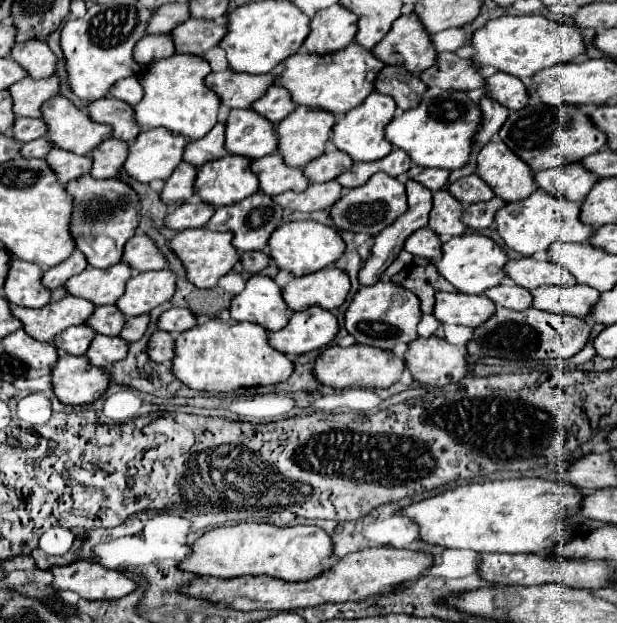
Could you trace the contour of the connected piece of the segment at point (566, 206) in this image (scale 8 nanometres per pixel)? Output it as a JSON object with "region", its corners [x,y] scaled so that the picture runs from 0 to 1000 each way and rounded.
{"region":[[[880,307],[861,310],[848,323],[822,326],[802,342],[802,371],[818,387],[818,393],[841,409],[864,409],[870,403],[887,403],[893,390],[903,384],[945,390],[951,387],[951,377],[958,377],[958,364],[942,358],[938,352],[938,332],[942,326],[919,326],[912,319],[893,319],[893,313],[880,313]]]}

